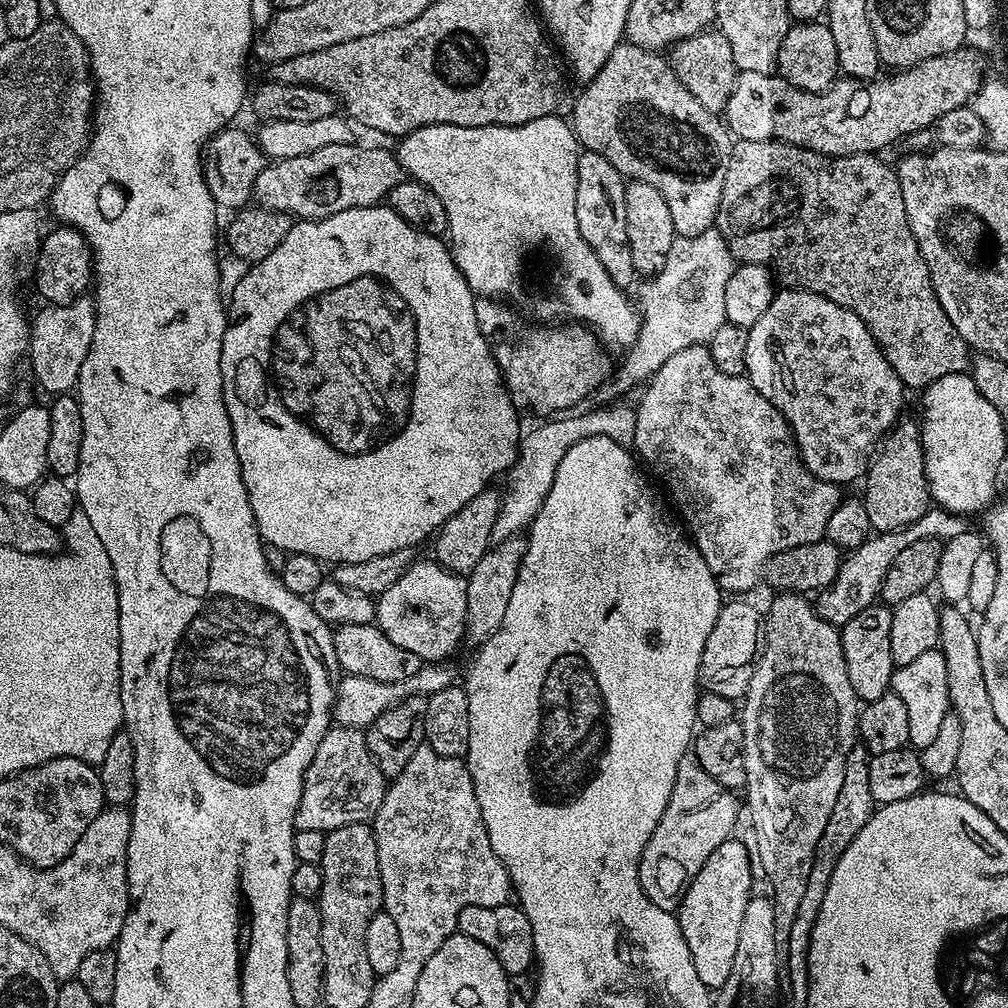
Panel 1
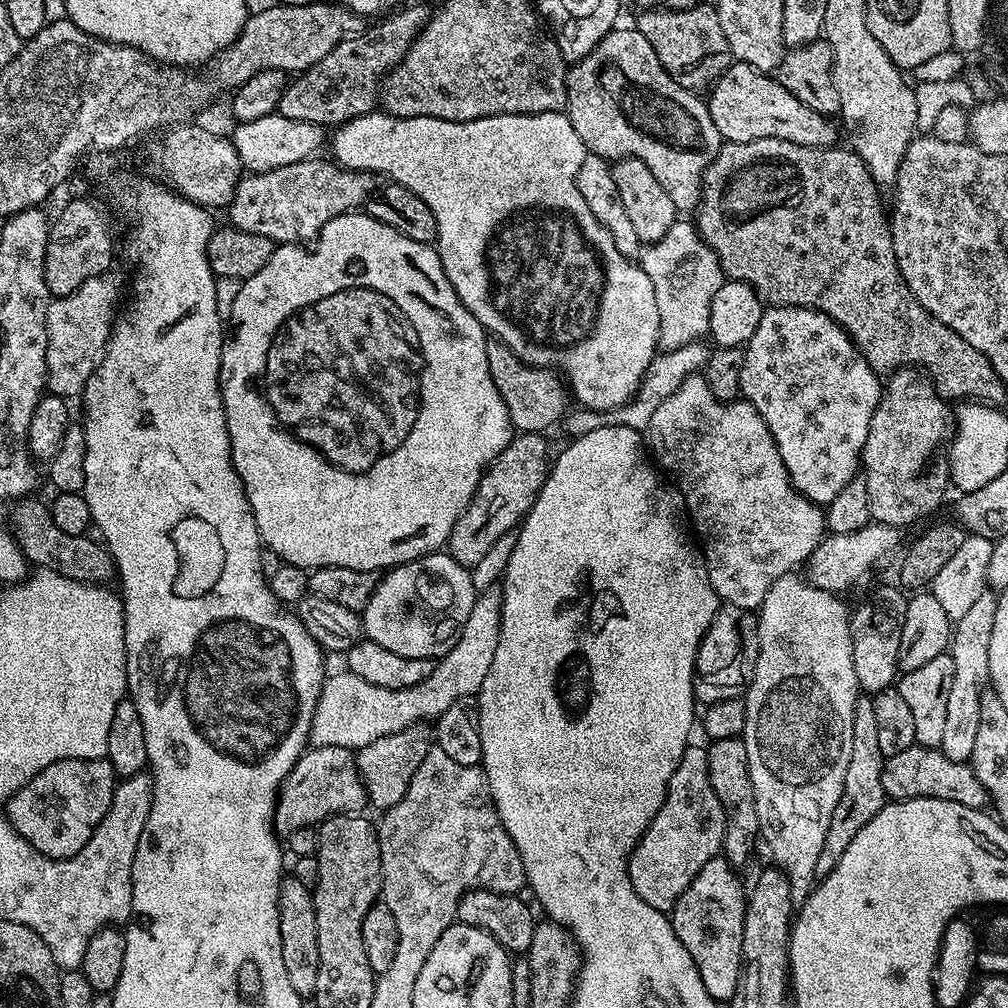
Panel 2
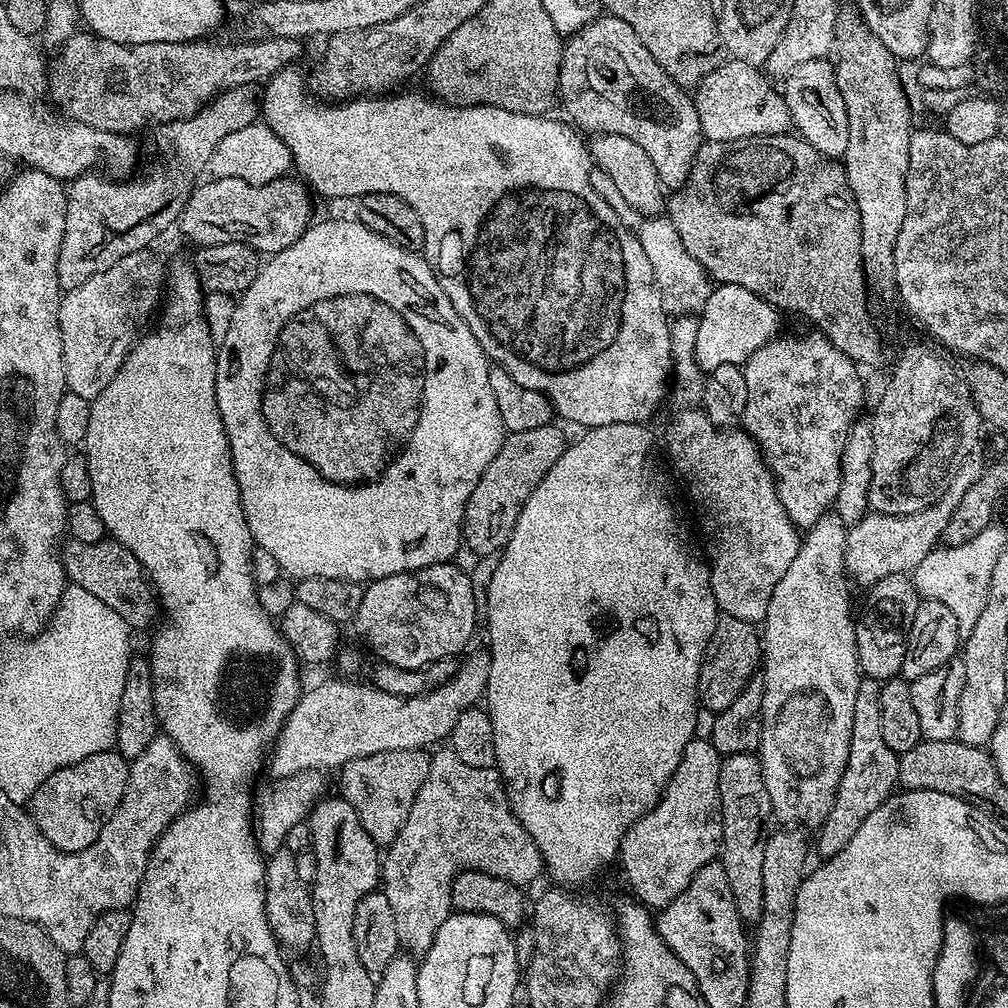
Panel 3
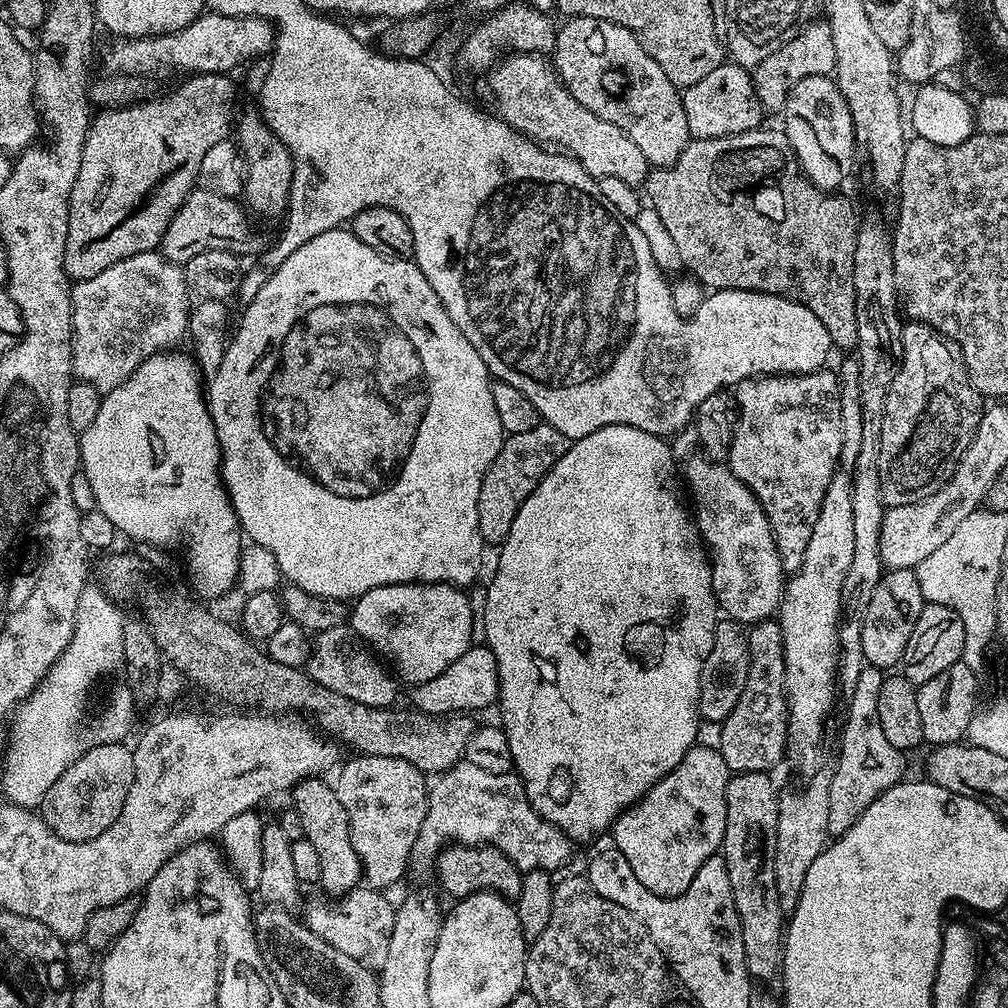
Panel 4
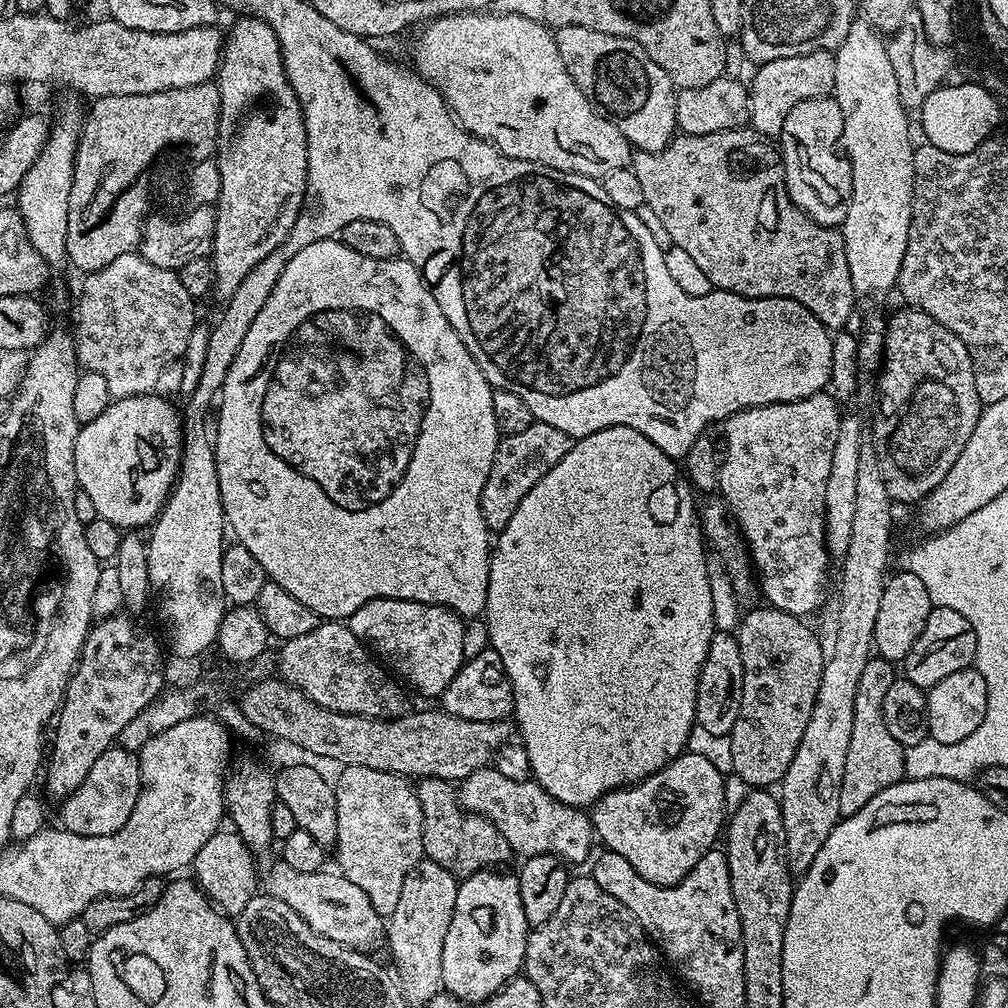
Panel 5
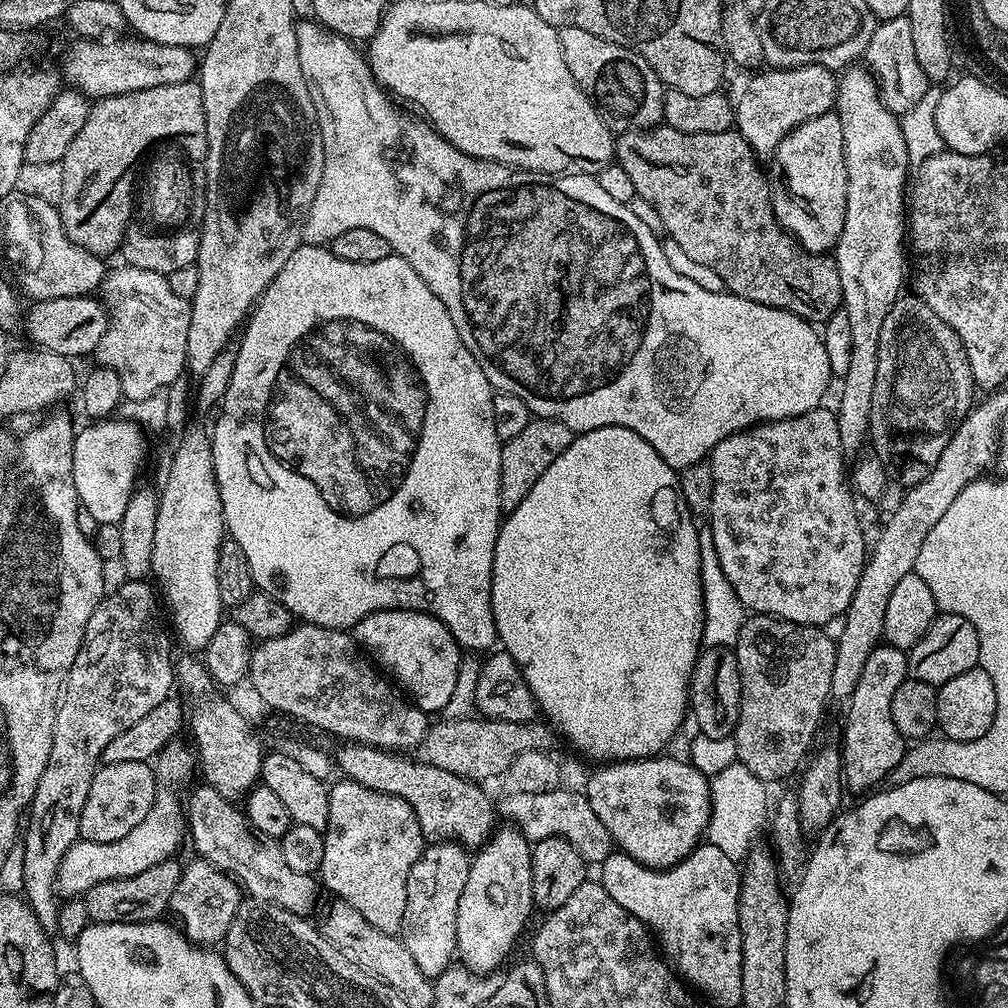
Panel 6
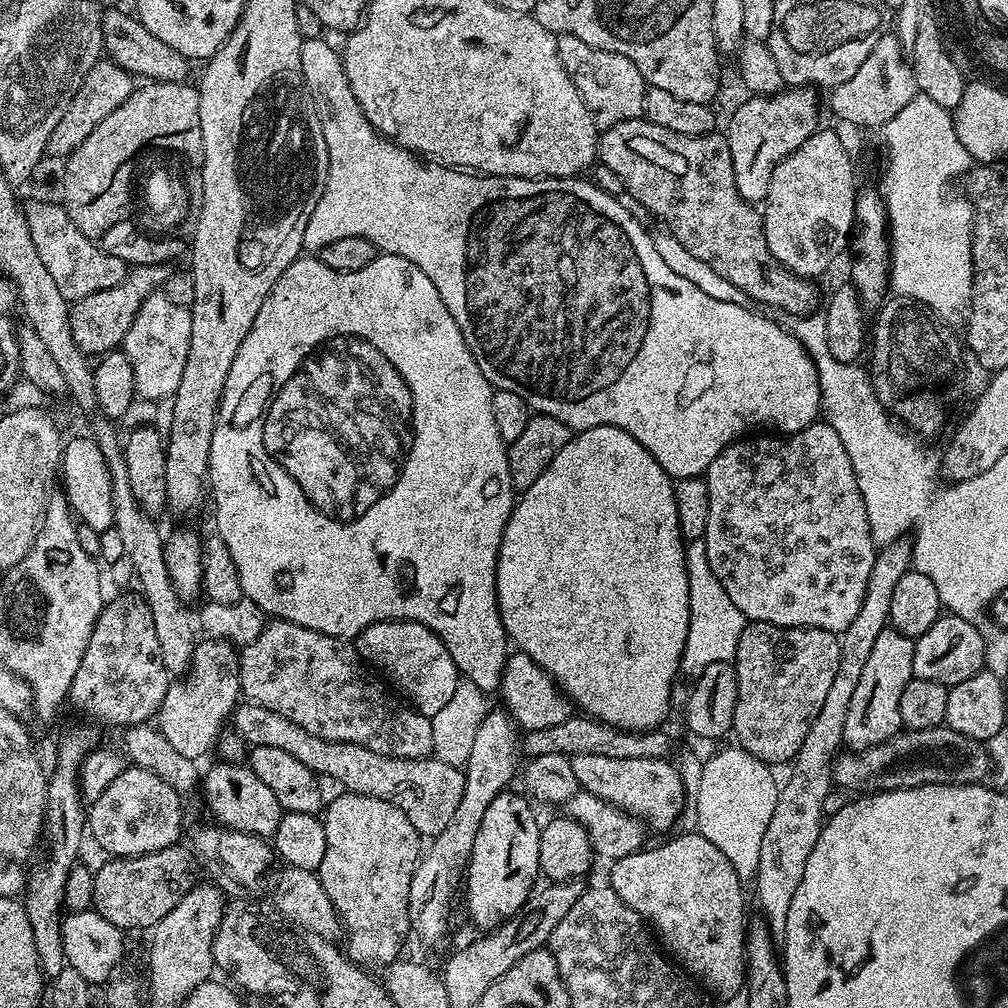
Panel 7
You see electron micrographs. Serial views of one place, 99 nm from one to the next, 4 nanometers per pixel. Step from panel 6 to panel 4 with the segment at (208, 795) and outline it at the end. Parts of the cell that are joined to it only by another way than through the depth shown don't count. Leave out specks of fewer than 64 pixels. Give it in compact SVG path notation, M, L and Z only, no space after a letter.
M357 886L339 897L333 908L327 908L316 900L310 901L302 920L310 931L317 932L325 942L334 946L334 950L342 950L342 954L354 958L354 962L379 973L386 962L386 953L390 951L390 934L394 934L396 917L394 904L384 896L387 895L375 888Z

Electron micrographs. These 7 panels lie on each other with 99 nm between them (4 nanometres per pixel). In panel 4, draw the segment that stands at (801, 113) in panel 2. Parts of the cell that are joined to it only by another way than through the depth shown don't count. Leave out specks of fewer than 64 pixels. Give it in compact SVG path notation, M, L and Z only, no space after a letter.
M735 62L719 64L702 82L683 89L688 134L694 140L709 140L749 132L765 123L766 109L760 105L752 72Z

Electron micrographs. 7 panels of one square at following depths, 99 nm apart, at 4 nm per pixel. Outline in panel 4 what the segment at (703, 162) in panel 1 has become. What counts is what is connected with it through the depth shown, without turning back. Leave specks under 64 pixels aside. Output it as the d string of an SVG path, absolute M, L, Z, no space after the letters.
M574 16L563 23L556 33L554 67L566 90L590 114L614 122L646 154L652 168L669 168L690 139L681 89L666 78L662 66L642 50L630 30L589 16Z

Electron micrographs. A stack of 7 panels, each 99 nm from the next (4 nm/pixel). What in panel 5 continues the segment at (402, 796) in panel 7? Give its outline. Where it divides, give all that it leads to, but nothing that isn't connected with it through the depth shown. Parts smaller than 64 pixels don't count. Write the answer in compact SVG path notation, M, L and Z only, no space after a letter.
M424 778L415 785L418 802L422 806L422 830L424 831L424 855L427 859L438 862L446 870L450 870L457 878L473 876L479 872L499 869L508 859L513 859L514 853L510 842L502 838L498 826L494 826L485 816L475 816L466 811L458 799L457 789L451 780Z

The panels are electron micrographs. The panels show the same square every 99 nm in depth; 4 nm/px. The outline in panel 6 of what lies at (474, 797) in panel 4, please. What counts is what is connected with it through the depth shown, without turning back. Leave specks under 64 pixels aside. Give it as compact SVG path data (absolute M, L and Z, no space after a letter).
M561 786L554 790L546 790L546 794L526 794L525 792L509 791L509 796L504 801L499 801L498 812L505 821L511 822L520 829L520 833L530 842L561 836L578 850L578 854L584 859L585 865L599 866L612 851L612 835L606 826L594 814L590 802L584 797L583 791L571 792L567 786Z

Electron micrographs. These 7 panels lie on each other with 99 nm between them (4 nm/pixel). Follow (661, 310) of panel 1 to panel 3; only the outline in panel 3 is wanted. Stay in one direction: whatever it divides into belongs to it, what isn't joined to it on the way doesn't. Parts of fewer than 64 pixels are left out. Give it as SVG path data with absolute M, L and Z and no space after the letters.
M661 214L643 219L636 233L642 243L642 250L650 261L651 270L654 271L665 312L677 316L701 311L712 289L711 277L698 260L685 250L682 240L678 238L678 230L668 216Z

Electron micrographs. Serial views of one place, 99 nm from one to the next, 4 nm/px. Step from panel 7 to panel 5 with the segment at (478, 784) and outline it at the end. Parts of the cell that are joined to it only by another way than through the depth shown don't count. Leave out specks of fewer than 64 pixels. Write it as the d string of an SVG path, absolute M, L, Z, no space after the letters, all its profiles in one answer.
M425 858L414 866L414 870L410 870L410 874L406 874L406 882L402 882L402 895L398 897L398 906L394 906L392 915L387 917L386 948L392 951L392 960L396 963L394 972L409 1005L423 1006L443 989L442 946L446 942L446 930L450 930L450 918L454 918L457 887L457 877L453 876L450 870Z

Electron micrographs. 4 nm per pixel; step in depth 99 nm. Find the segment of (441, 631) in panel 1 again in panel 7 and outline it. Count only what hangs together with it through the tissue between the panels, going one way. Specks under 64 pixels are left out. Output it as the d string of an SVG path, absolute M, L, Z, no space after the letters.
M379 620L366 626L354 643L360 659L377 673L384 672L383 679L424 716L431 718L438 714L454 693L458 681L454 658L450 658L446 646L425 624L413 620Z

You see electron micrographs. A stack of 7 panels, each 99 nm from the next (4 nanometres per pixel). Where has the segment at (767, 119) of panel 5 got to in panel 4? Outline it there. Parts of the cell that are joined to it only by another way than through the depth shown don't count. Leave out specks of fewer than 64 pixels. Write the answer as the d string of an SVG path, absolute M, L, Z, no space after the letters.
M809 22L792 40L788 40L770 58L766 58L752 72L752 82L756 86L756 93L760 99L760 105L769 113L779 113L788 101L788 95L792 93L792 87L802 78L811 76L827 76L835 73L836 51L834 50L834 38L830 34L830 26L826 22Z

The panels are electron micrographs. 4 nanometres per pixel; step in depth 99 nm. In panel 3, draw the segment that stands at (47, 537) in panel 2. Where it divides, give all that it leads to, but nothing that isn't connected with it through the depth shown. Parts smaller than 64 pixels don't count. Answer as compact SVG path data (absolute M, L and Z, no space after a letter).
M111 538L98 542L68 542L63 545L62 559L65 577L71 583L82 586L82 590L90 590L94 598L106 602L106 606L110 606L110 610L115 610L128 624L129 629L148 627L151 629L157 623L156 590L148 579L144 567L138 562L138 558L134 558L134 554L126 550L126 546Z

